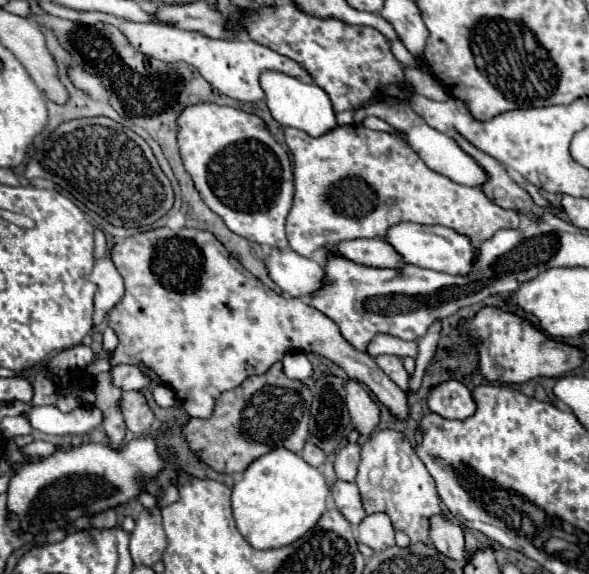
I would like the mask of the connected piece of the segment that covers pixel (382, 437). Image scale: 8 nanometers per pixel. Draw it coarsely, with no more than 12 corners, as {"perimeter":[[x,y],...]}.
{"perimeter":[[401,431],[365,441],[355,483],[411,543],[443,513],[433,477]]}

